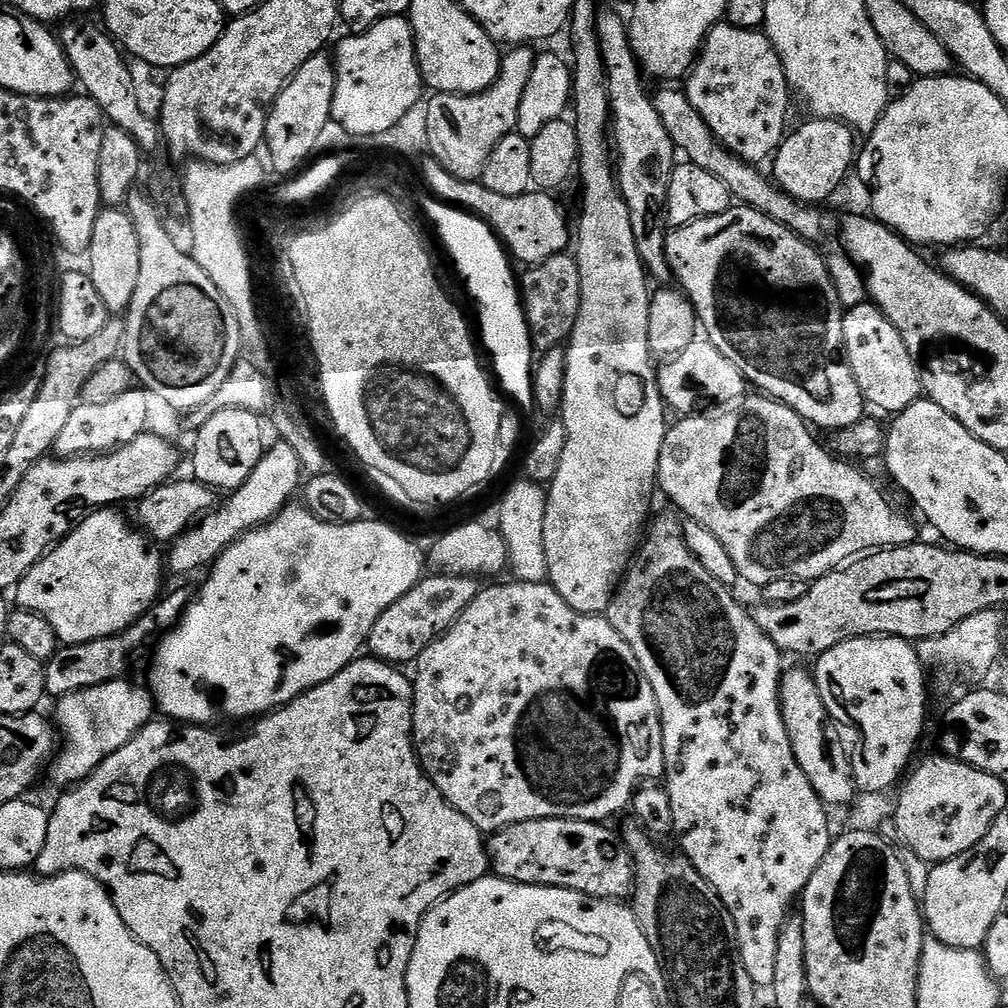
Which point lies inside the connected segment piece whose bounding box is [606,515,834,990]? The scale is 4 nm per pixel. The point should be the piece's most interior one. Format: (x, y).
(747, 818)

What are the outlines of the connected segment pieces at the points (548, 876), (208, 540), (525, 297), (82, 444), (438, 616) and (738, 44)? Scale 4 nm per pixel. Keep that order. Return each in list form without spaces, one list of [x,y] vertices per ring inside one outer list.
[[[542,818],[530,822],[518,822],[506,826],[500,832],[491,833],[487,841],[488,863],[491,871],[501,880],[513,880],[515,884],[537,884],[547,888],[565,888],[593,896],[599,900],[627,901],[634,891],[636,869],[632,866],[632,855],[623,843],[604,828],[603,823],[594,820],[563,820]]]
[[[276,442],[276,445],[269,447],[263,458],[258,462],[258,466],[254,470],[254,474],[250,474],[250,478],[241,488],[236,489],[227,497],[228,504],[221,503],[215,510],[207,513],[199,522],[192,525],[187,532],[184,532],[171,545],[172,560],[170,556],[170,568],[176,572],[192,572],[195,568],[207,569],[209,566],[216,563],[216,560],[222,553],[227,550],[235,540],[239,540],[245,532],[251,532],[260,527],[261,524],[266,524],[277,516],[284,508],[287,508],[292,496],[297,495],[298,489],[301,487],[302,479],[300,480],[300,472],[302,473],[302,465],[298,454],[294,449],[283,442]]]
[[[561,254],[554,258],[546,258],[546,262],[533,264],[522,276],[522,305],[524,316],[528,321],[529,334],[532,337],[532,347],[537,353],[557,351],[571,337],[574,324],[580,313],[582,302],[582,274],[578,274],[578,262],[575,255]]]
[[[133,386],[107,403],[98,406],[78,403],[70,420],[58,435],[54,452],[57,457],[71,458],[89,454],[103,454],[134,442],[134,438],[146,432],[146,391]]]
[[[443,574],[430,576],[421,579],[405,596],[398,598],[394,606],[385,610],[378,622],[374,622],[374,630],[370,630],[366,648],[377,656],[377,661],[389,666],[411,665],[420,657],[422,650],[426,650],[426,646],[447,632],[448,627],[464,612],[464,608],[474,602],[478,584],[473,577]]]
[[[721,22],[713,26],[692,71],[686,77],[688,100],[702,114],[706,126],[720,139],[725,148],[731,150],[740,160],[753,166],[763,165],[771,161],[780,149],[789,131],[788,107],[794,101],[793,93],[788,87],[788,76],[780,61],[780,55],[774,50],[770,38],[763,31],[754,28],[740,28],[731,22]]]

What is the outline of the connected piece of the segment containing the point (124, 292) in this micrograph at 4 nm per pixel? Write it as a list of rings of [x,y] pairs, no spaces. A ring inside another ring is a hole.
[[[116,206],[101,211],[99,218],[94,222],[94,234],[86,253],[86,259],[88,259],[86,271],[94,282],[94,290],[102,294],[102,302],[106,302],[109,313],[123,313],[134,298],[140,269],[138,234],[127,211]]]

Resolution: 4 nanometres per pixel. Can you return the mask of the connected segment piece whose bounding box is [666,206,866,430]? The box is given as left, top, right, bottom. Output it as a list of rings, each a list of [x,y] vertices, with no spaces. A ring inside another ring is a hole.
[[[733,206],[717,216],[707,216],[681,228],[673,228],[666,238],[666,258],[675,283],[694,306],[696,319],[706,339],[726,358],[730,358],[730,362],[734,362],[738,370],[742,370],[744,379],[753,389],[759,390],[763,395],[770,396],[774,400],[779,400],[781,404],[790,405],[802,419],[817,429],[820,427],[843,430],[852,427],[865,415],[866,401],[858,386],[858,378],[854,378],[854,370],[850,370],[850,362],[844,352],[844,313],[846,310],[840,304],[838,290],[830,278],[827,259],[823,255],[820,257],[820,252],[816,248],[819,247],[803,240],[796,232],[790,231],[786,226],[774,222],[766,214],[747,206]]]

